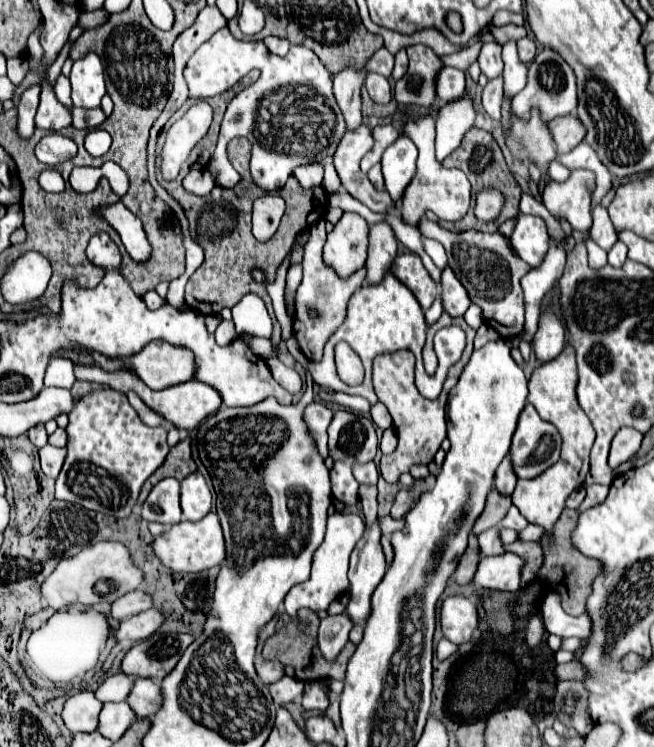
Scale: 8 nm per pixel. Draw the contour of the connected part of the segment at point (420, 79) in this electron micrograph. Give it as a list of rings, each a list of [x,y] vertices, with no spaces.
[[[409,45],[409,71],[393,87],[393,99],[401,105],[431,107],[435,101],[435,77],[443,67],[433,49],[425,45]]]

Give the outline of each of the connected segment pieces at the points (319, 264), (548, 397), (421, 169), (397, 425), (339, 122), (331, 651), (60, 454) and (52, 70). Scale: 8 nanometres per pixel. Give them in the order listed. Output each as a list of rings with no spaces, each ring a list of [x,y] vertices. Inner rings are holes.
[[[319,219],[311,229],[309,229],[309,241],[305,245],[305,257],[303,257],[303,281],[297,289],[295,295],[295,319],[293,319],[293,335],[299,341],[301,351],[311,359],[319,361],[323,355],[323,345],[327,339],[335,333],[335,329],[345,321],[347,315],[347,303],[351,295],[363,285],[366,279],[366,268],[363,267],[353,273],[349,279],[339,279],[333,269],[329,269],[323,263],[323,243],[325,243],[325,221]],[[311,311],[317,315],[311,317]]]
[[[567,345],[559,357],[551,359],[551,363],[543,363],[533,371],[533,375],[529,379],[529,401],[535,405],[541,419],[553,423],[557,427],[557,431],[561,433],[561,441],[563,441],[561,459],[531,481],[517,481],[515,493],[511,497],[503,497],[501,493],[495,493],[495,489],[493,489],[487,495],[487,505],[485,505],[483,513],[479,515],[479,521],[475,521],[475,525],[473,525],[475,535],[479,535],[481,531],[485,531],[489,527],[497,527],[513,501],[513,505],[521,511],[521,515],[529,523],[541,525],[543,529],[547,529],[547,532],[550,533],[549,537],[551,537],[553,525],[559,519],[561,511],[565,509],[565,499],[575,489],[579,489],[585,481],[585,475],[589,471],[589,449],[595,441],[595,431],[591,427],[591,421],[587,419],[587,415],[583,413],[583,409],[577,403],[575,385],[577,385],[577,363],[575,363],[575,351],[571,345]]]
[[[431,115],[419,117],[417,121],[403,123],[403,135],[407,135],[419,149],[419,159],[417,159],[417,173],[411,179],[411,185],[407,185],[401,201],[401,217],[409,225],[417,225],[419,219],[427,209],[434,213],[442,214],[442,218],[448,218],[448,221],[454,222],[462,219],[469,209],[471,201],[471,183],[465,177],[463,171],[459,169],[445,169],[437,159],[435,159],[435,119]]]
[[[443,313],[439,317],[439,321],[429,327],[427,339],[429,339],[429,335],[435,335],[439,329],[443,329],[447,325],[459,325],[467,333],[467,345],[465,345],[465,353],[461,355],[461,359],[449,369],[443,393],[435,401],[429,401],[429,399],[421,397],[419,391],[417,391],[414,383],[416,359],[411,351],[400,350],[395,351],[395,353],[381,354],[379,357],[375,357],[375,361],[373,361],[373,387],[375,387],[375,393],[377,393],[379,401],[389,409],[389,413],[393,417],[393,429],[397,431],[397,437],[399,437],[397,449],[391,455],[381,457],[381,475],[387,483],[397,483],[399,475],[409,471],[409,467],[415,465],[415,463],[429,463],[435,457],[437,449],[441,447],[441,441],[447,437],[447,417],[445,417],[447,393],[459,381],[459,375],[461,375],[463,367],[467,365],[467,361],[471,357],[473,337],[475,337],[475,331],[463,321],[463,317],[453,319],[447,313]]]
[[[293,45],[285,57],[263,53],[263,57],[259,57],[259,71],[261,77],[235,95],[227,105],[219,131],[219,143],[207,165],[215,185],[235,187],[241,179],[227,161],[227,143],[233,137],[247,137],[253,143],[253,159],[263,159],[251,167],[253,181],[265,191],[277,191],[285,185],[297,165],[331,161],[341,133],[345,131],[341,109],[337,107],[331,91],[331,75],[311,49]],[[271,169],[279,171],[273,173]]]
[[[335,615],[321,619],[319,625],[319,649],[327,661],[335,661],[345,643],[349,641],[349,631],[353,623],[347,615]]]
[[[45,445],[43,449],[39,449],[39,457],[41,457],[41,469],[47,477],[57,479],[61,465],[65,461],[67,449],[65,447],[53,447],[53,445]]]
[[[67,42],[57,56],[57,59],[48,69],[47,78],[52,87],[54,86],[57,77],[61,74],[62,66],[68,58],[72,45],[73,42]]]

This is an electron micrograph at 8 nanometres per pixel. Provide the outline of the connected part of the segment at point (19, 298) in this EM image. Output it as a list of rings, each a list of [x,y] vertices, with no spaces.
[[[29,251],[7,267],[1,277],[1,293],[9,303],[27,303],[47,289],[51,265],[41,253]]]

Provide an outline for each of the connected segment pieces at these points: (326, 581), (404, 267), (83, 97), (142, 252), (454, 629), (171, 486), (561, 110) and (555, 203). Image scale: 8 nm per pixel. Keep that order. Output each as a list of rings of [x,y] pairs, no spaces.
[[[333,513],[329,517],[325,541],[313,555],[311,577],[305,583],[297,583],[295,587],[291,587],[291,591],[285,597],[285,611],[289,617],[295,617],[301,607],[311,609],[311,611],[323,611],[329,607],[331,601],[335,601],[343,591],[349,589],[349,579],[347,579],[349,555],[353,547],[357,545],[357,541],[361,539],[363,531],[365,531],[365,523],[355,513]]]
[[[415,253],[399,255],[393,261],[393,273],[401,283],[405,283],[413,291],[413,295],[421,303],[423,311],[427,311],[433,305],[433,301],[437,297],[437,283],[431,279],[427,269],[423,267],[419,255],[415,255]]]
[[[89,51],[85,53],[85,57],[73,63],[71,85],[73,85],[73,95],[71,95],[73,107],[83,107],[83,109],[99,107],[103,95],[107,93],[99,55]]]
[[[121,201],[113,203],[113,205],[103,205],[103,207],[99,207],[97,213],[109,225],[113,225],[113,229],[119,233],[127,253],[135,261],[145,261],[151,255],[151,245],[149,245],[149,241],[145,237],[141,219],[135,217],[131,211],[127,211]]]
[[[447,597],[441,603],[439,623],[443,635],[455,645],[461,645],[469,641],[471,633],[477,629],[477,607],[469,597]]]
[[[163,479],[159,481],[153,491],[149,493],[147,501],[143,503],[141,517],[145,521],[157,521],[161,525],[175,525],[181,521],[181,507],[179,507],[179,481]]]
[[[545,47],[527,67],[527,85],[511,99],[511,111],[513,115],[527,121],[531,117],[531,111],[537,109],[543,123],[549,123],[555,117],[561,115],[573,115],[577,109],[577,87],[575,87],[575,75],[571,67],[549,47]]]
[[[575,169],[563,183],[549,181],[541,189],[543,205],[557,221],[567,221],[575,231],[585,233],[591,227],[591,195],[595,185],[585,185],[585,181],[595,181],[591,171]]]

